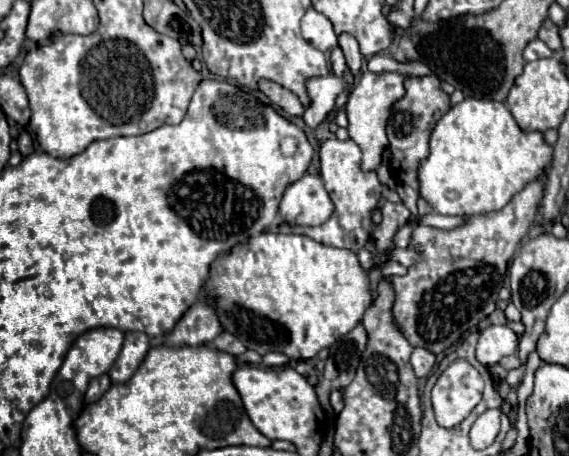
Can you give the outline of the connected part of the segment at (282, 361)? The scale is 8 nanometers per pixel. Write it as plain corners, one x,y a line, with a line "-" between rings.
269,352
262,358
264,366
283,366
289,362
289,358
280,352

